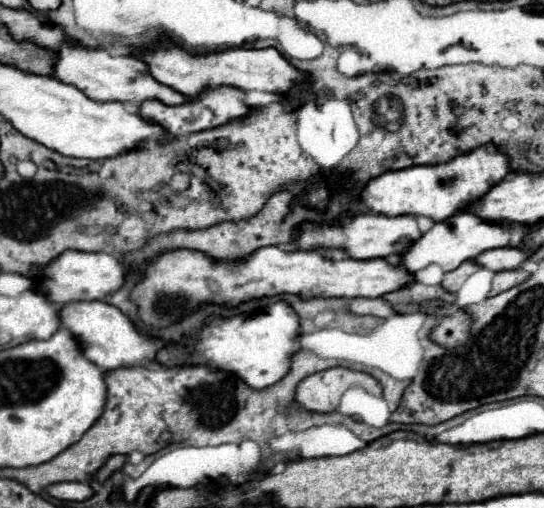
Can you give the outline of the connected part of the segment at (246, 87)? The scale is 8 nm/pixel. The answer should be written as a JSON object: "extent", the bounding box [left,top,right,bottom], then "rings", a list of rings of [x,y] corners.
{"extent":[141,41,309,97],"rings":[[[163,41],[165,45],[155,51],[147,51],[145,57],[141,57],[147,65],[151,75],[167,85],[173,87],[175,91],[197,97],[207,89],[221,87],[221,85],[231,85],[243,91],[271,91],[277,95],[287,95],[293,85],[309,81],[309,75],[305,71],[299,71],[293,67],[277,49],[227,49],[219,53],[209,53],[209,55],[191,55],[183,51],[177,45],[171,45],[169,41]]]}

